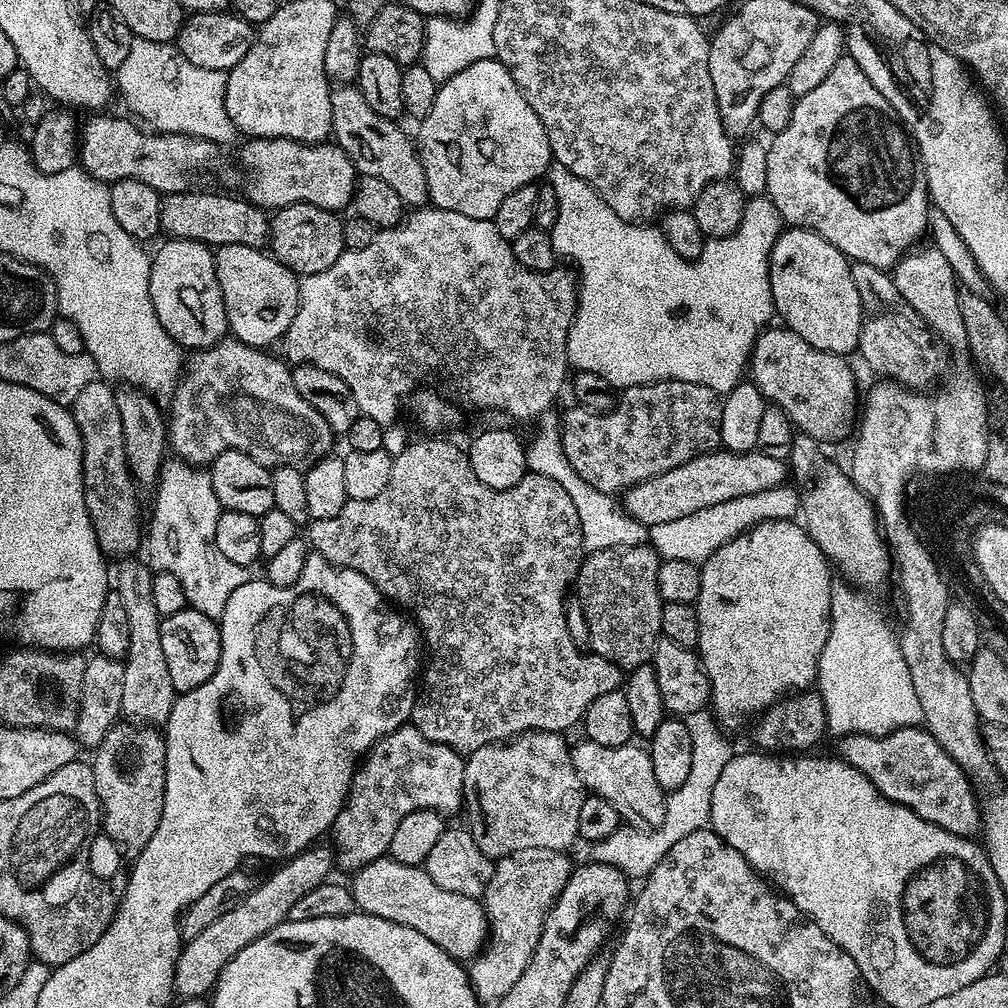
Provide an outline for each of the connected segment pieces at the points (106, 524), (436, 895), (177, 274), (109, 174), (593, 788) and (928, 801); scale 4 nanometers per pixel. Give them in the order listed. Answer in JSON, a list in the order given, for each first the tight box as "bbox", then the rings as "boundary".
[{"bbox":[70,378,142,558],"boundary":[[[97,378],[74,398],[70,411],[82,438],[84,497],[98,546],[108,558],[139,553],[136,551],[142,548],[142,524],[140,528],[137,489],[128,470],[128,459],[124,457],[122,418],[118,414],[115,391],[103,379]]]},{"bbox":[350,858,489,962],"boundary":[[[391,858],[375,860],[355,872],[350,887],[359,911],[410,926],[410,930],[426,934],[434,946],[442,946],[446,954],[461,962],[471,961],[489,937],[488,915],[477,897],[442,890],[442,886],[438,886],[423,867],[415,864],[403,864]]]},{"bbox":[150,238,229,349],"boundary":[[[168,238],[163,242],[156,256],[154,252],[151,257],[150,302],[154,302],[154,314],[181,349],[209,348],[229,335],[213,249],[197,240]]]},{"bbox":[78,114,224,194],"boundary":[[[92,114],[85,124],[83,121],[78,132],[78,164],[95,180],[102,180],[109,186],[122,178],[138,178],[138,182],[154,186],[154,190],[161,194],[187,192],[199,176],[224,164],[220,157],[221,145],[212,140],[177,132],[145,130],[131,119],[104,115],[108,114]]]},{"bbox":[571,738,666,830],"boundary":[[[587,738],[581,739],[581,744],[571,749],[574,770],[578,770],[578,778],[582,778],[585,789],[591,795],[606,798],[614,810],[618,810],[621,821],[629,828],[651,830],[662,826],[662,818],[666,818],[666,793],[658,786],[658,778],[654,778],[654,762],[651,751],[647,747],[639,748],[636,742],[622,746],[598,746],[598,742]]]},{"bbox":[838,728,981,838],"boundary":[[[899,728],[887,736],[841,736],[838,744],[839,759],[866,774],[886,799],[912,808],[918,818],[926,818],[926,822],[942,826],[942,830],[950,830],[950,834],[972,838],[981,831],[981,801],[978,796],[976,800],[977,789],[962,766],[938,746],[927,728]]]}]

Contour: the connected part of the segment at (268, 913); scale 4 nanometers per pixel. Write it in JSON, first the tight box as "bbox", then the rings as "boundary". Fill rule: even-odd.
{"bbox":[174,846,334,998],"boundary":[[[313,846],[306,848],[297,856],[285,859],[264,881],[257,883],[250,895],[242,898],[234,910],[226,910],[218,922],[206,926],[198,938],[187,941],[181,947],[180,957],[176,963],[176,983],[174,992],[180,998],[204,998],[215,989],[216,979],[222,970],[232,961],[250,942],[262,938],[270,930],[288,919],[294,902],[305,894],[310,894],[314,886],[325,883],[334,869],[334,852],[331,847],[320,848]]]}

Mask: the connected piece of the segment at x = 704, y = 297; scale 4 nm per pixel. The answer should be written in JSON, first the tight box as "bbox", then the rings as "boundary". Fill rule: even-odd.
{"bbox":[546,163,782,390],"boundary":[[[553,163],[549,167],[546,180],[547,183],[554,186],[554,194],[558,194],[558,222],[554,222],[554,226],[550,230],[552,249],[556,252],[557,257],[569,256],[570,259],[576,260],[577,269],[575,268],[575,271],[578,273],[576,313],[568,331],[568,362],[573,369],[602,374],[602,378],[606,378],[606,382],[610,382],[612,387],[617,390],[648,384],[651,380],[680,380],[680,368],[684,368],[684,364],[688,364],[688,368],[700,368],[700,352],[708,352],[708,348],[712,348],[712,352],[724,352],[724,348],[716,348],[716,336],[728,336],[728,348],[752,348],[757,336],[769,327],[771,320],[768,319],[773,319],[774,309],[768,259],[774,242],[780,237],[782,221],[778,210],[772,205],[772,201],[768,199],[767,195],[760,194],[753,200],[751,197],[745,203],[742,222],[738,226],[738,230],[734,230],[732,236],[723,236],[717,240],[705,239],[700,257],[696,260],[684,260],[668,245],[666,238],[660,233],[659,227],[645,226],[640,222],[618,218],[618,214],[614,214],[614,210],[610,210],[610,206],[606,206],[606,202],[602,202],[602,198],[587,182],[578,178],[578,174],[570,174],[570,170],[566,170],[561,164]],[[680,348],[684,348],[684,352],[688,352],[688,360],[680,360],[680,368],[676,368],[676,356],[680,356]]]}

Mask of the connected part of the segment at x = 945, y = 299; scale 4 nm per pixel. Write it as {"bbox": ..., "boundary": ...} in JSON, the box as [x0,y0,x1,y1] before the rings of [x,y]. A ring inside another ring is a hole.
{"bbox":[891,246,967,353],"boundary":[[[916,246],[905,252],[896,267],[891,269],[894,286],[898,286],[898,294],[902,294],[902,298],[906,298],[906,302],[910,302],[914,310],[918,310],[921,318],[945,345],[948,343],[954,351],[967,353],[966,325],[962,323],[962,310],[958,310],[961,289],[958,287],[954,270],[950,270],[946,257],[934,246],[920,247]]]}

